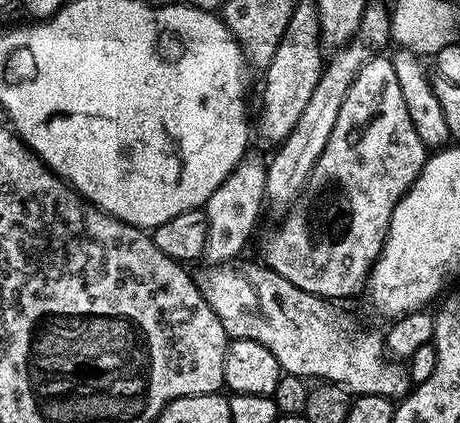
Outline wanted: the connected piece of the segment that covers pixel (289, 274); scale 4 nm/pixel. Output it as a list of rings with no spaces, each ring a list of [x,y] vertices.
[[[374,55],[351,82],[335,130],[305,188],[284,213],[285,221],[266,238],[264,263],[299,290],[330,302],[362,291],[385,244],[391,214],[426,159],[425,143],[411,126],[392,59]]]

